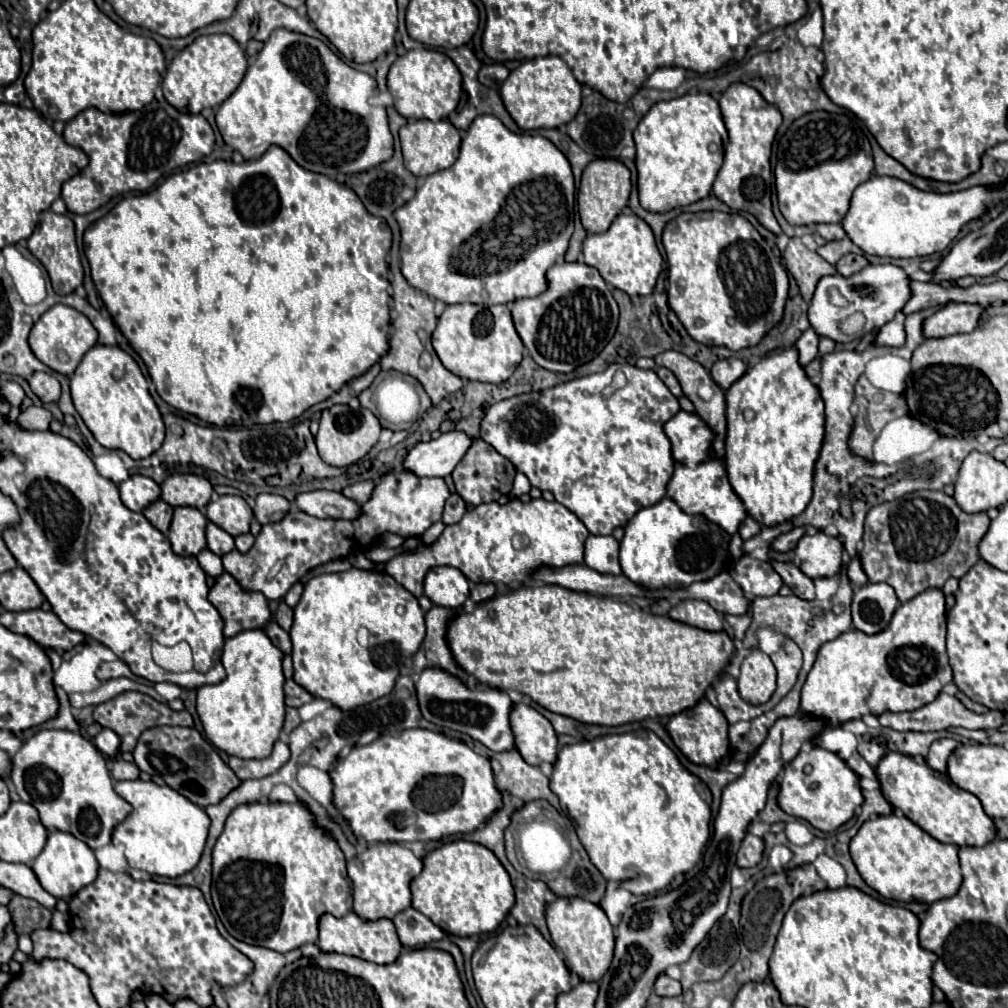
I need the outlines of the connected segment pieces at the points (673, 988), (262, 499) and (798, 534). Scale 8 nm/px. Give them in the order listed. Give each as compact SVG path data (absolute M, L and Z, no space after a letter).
M660 974L654 982L654 992L658 996L678 996L682 992L682 986L678 980L672 980L666 974Z
M258 494L254 502L254 516L260 524L280 522L290 512L290 502L276 494Z
M794 528L792 532L778 536L778 538L770 544L770 548L776 550L776 552L790 552L802 536L804 536L804 528Z

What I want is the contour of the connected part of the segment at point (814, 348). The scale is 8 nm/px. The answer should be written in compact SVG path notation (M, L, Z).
M808 328L794 344L794 348L798 350L798 362L800 366L806 366L808 362L814 360L814 356L818 354L818 336L812 328Z

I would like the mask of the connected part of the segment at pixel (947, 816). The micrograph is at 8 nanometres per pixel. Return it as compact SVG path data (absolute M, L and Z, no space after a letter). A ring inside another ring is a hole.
M886 754L880 760L876 774L886 800L894 808L900 808L906 818L910 818L938 842L956 846L984 846L996 838L998 830L994 820L984 812L980 800L948 782L942 774L936 774L930 766L904 754Z

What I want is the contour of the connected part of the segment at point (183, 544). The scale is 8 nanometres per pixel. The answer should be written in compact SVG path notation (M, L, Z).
M190 506L174 508L168 540L172 550L180 556L196 556L206 548L206 522L208 518L200 510Z

